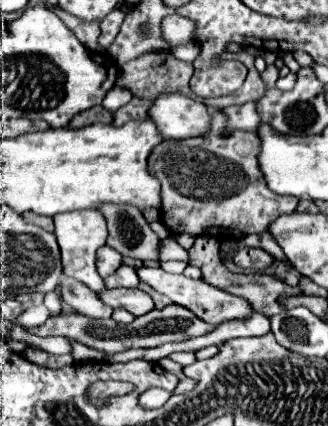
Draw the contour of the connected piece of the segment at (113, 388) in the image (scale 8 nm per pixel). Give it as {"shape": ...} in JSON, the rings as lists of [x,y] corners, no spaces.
{"shape":[[[110,380],[108,382],[94,382],[94,384],[90,384],[86,398],[94,406],[106,406],[112,396],[126,396],[132,390],[134,390],[134,386],[126,384],[126,382],[110,382]]]}

